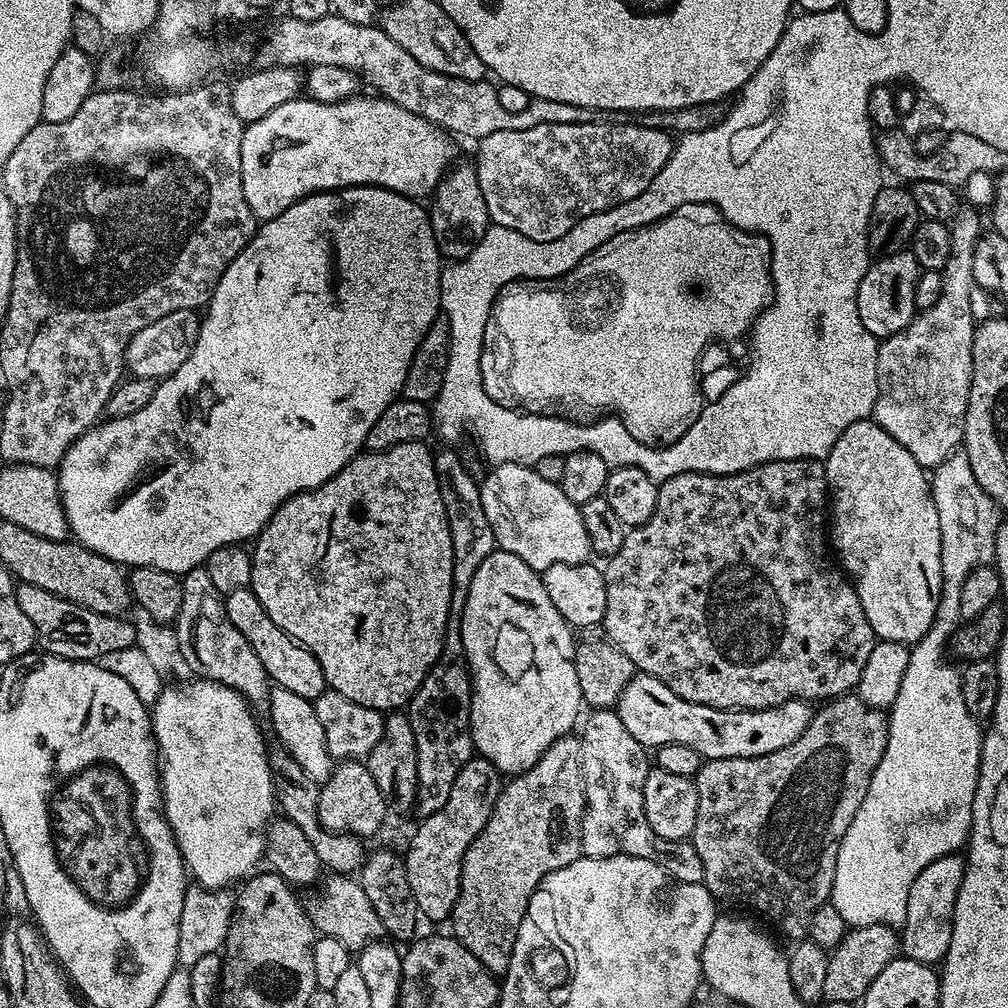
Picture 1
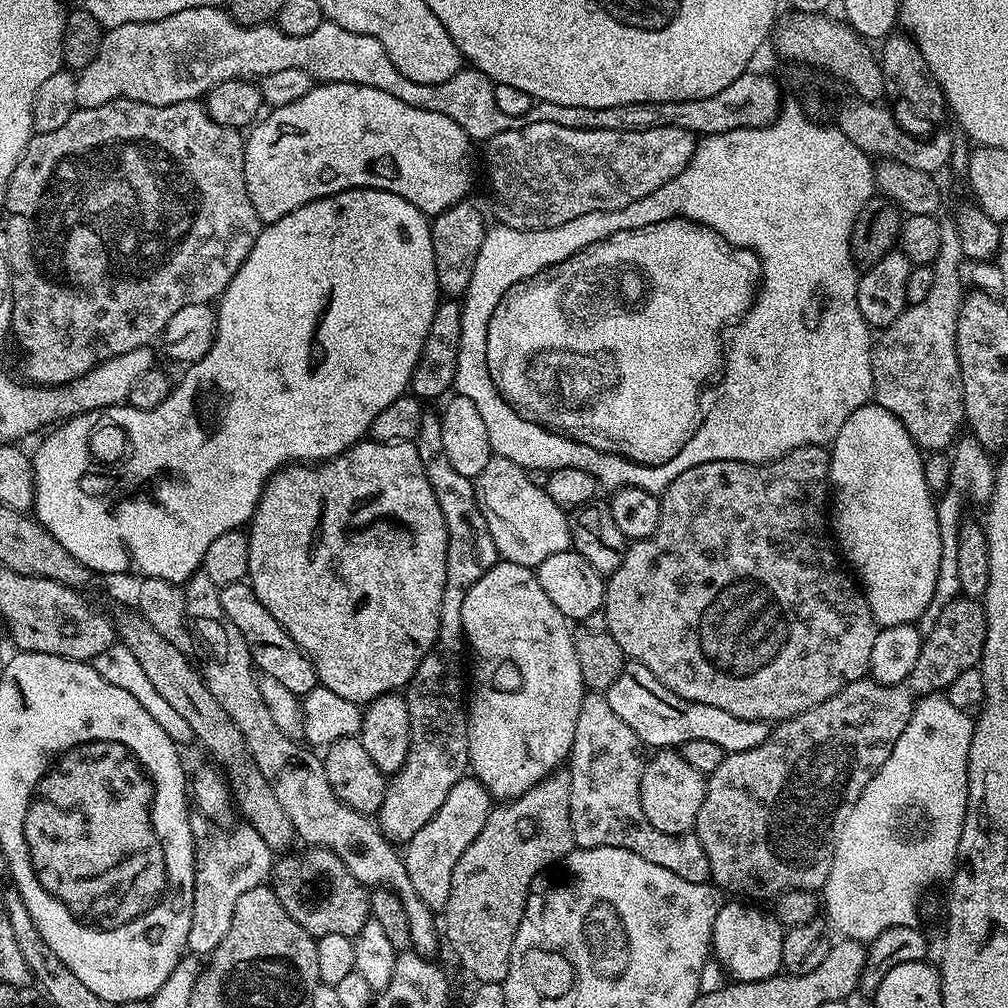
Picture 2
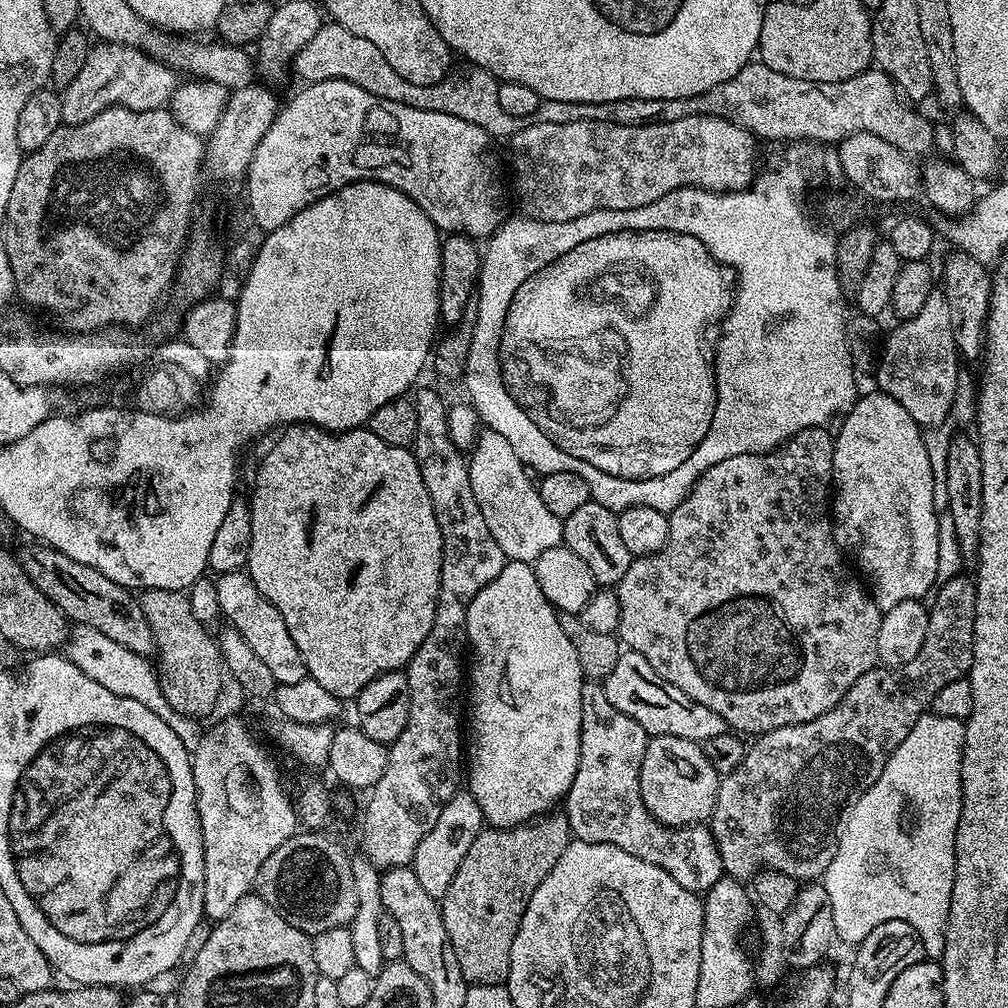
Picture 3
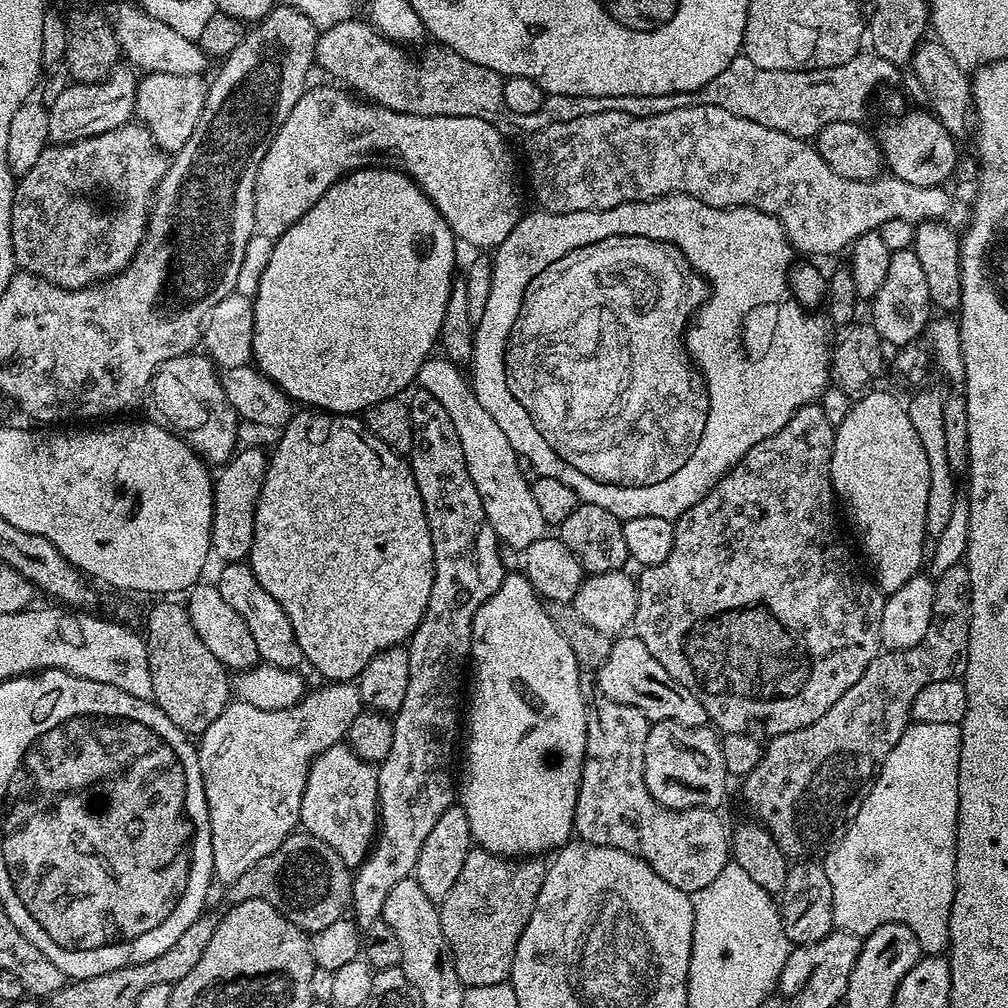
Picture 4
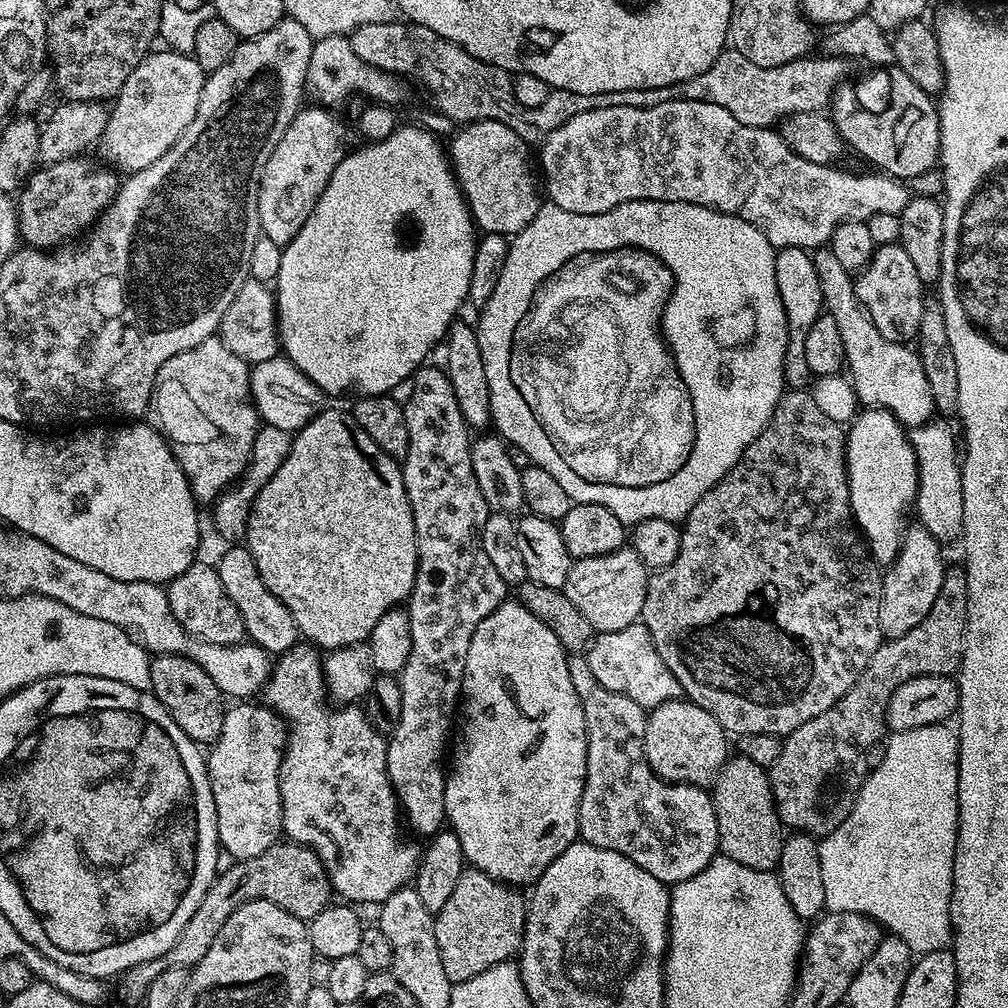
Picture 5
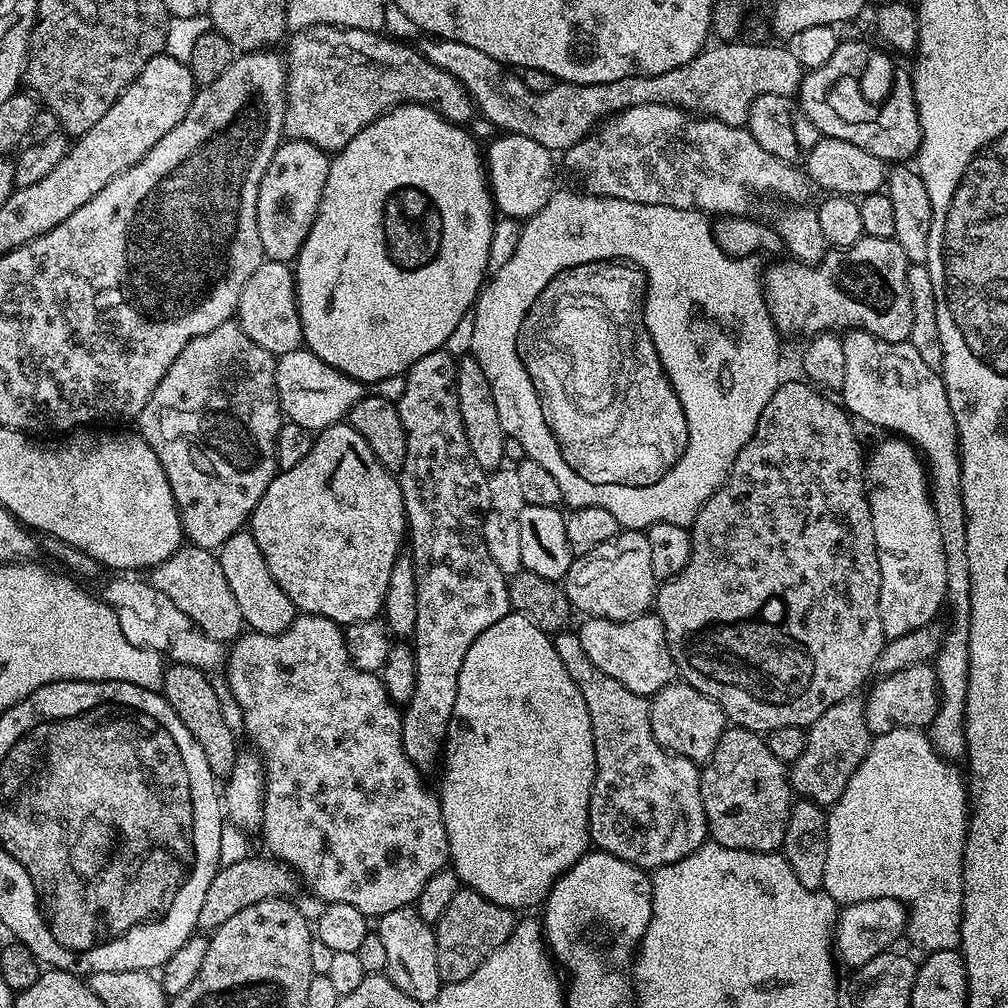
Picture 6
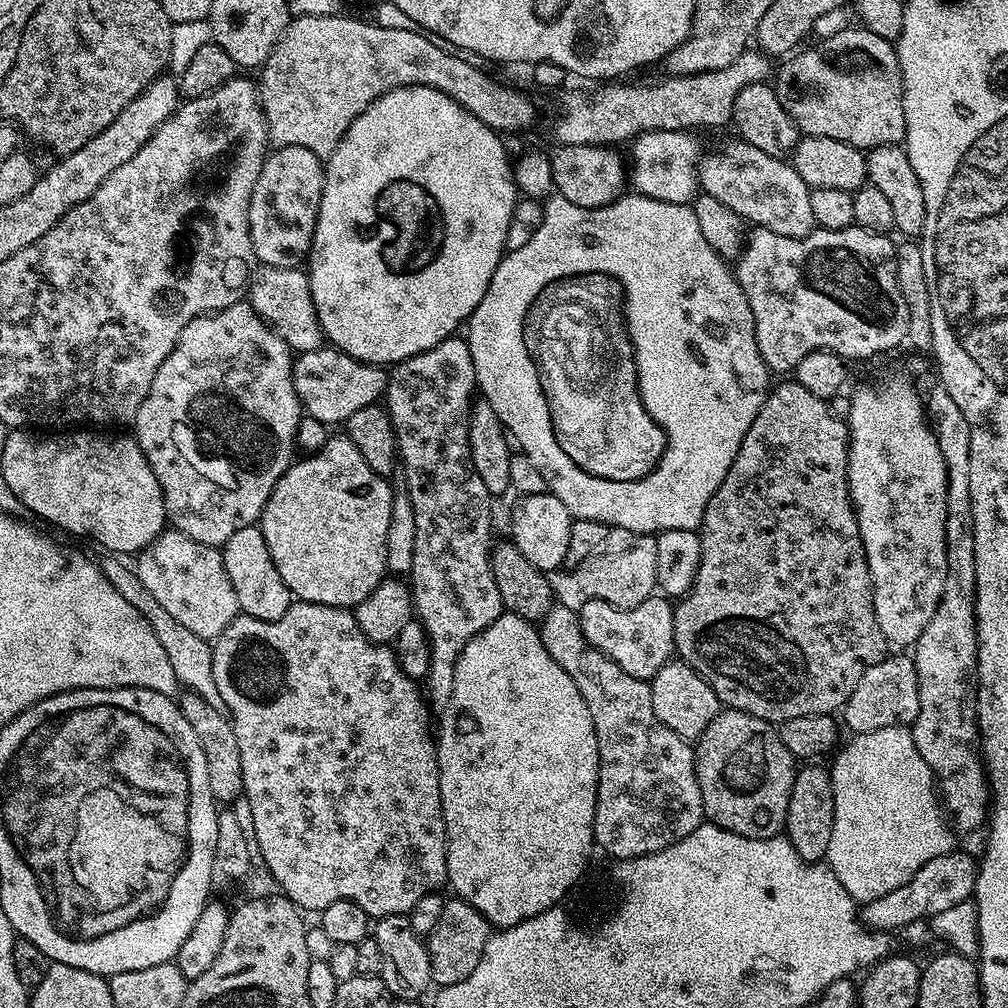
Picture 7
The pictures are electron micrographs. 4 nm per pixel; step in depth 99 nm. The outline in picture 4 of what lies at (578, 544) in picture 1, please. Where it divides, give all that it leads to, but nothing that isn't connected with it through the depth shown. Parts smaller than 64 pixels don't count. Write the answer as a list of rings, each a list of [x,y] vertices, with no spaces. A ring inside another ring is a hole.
[[[431,356],[424,360],[419,368],[419,374],[416,382],[419,387],[433,394],[446,409],[446,414],[450,417],[450,422],[454,425],[454,430],[458,433],[458,440],[462,445],[463,458],[466,459],[467,470],[470,473],[471,481],[474,482],[475,489],[478,490],[479,497],[482,498],[483,509],[486,510],[487,520],[491,528],[495,531],[497,539],[512,550],[523,550],[528,548],[531,542],[537,541],[538,538],[545,535],[548,525],[542,518],[538,506],[535,505],[534,494],[531,483],[526,481],[517,469],[517,453],[510,442],[507,441],[506,434],[498,427],[498,422],[487,413],[486,408],[478,401],[477,394],[473,390],[471,381],[463,372],[459,365],[453,363],[444,356]]]

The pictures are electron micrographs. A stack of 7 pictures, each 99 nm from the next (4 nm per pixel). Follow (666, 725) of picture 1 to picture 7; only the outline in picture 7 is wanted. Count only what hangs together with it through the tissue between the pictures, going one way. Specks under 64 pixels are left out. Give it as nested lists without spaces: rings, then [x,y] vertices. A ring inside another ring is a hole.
[[[654,594],[646,602],[633,608],[610,606],[610,602],[601,600],[585,599],[583,603],[584,605],[579,605],[578,615],[586,642],[590,642],[590,646],[594,646],[594,650],[606,654],[608,660],[618,662],[618,666],[622,666],[622,670],[626,670],[626,674],[639,680],[651,681],[652,676],[658,674],[660,667],[673,659],[676,643],[674,642],[674,604],[671,599]]]

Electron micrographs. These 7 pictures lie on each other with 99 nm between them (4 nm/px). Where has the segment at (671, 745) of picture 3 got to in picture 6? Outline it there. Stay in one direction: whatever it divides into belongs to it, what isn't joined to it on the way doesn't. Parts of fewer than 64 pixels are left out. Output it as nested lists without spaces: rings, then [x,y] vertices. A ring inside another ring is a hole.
[[[683,682],[667,684],[651,697],[648,705],[650,730],[654,730],[654,738],[673,756],[681,756],[687,760],[706,762],[714,754],[714,746],[726,731],[724,711],[706,694],[694,690],[694,686]]]

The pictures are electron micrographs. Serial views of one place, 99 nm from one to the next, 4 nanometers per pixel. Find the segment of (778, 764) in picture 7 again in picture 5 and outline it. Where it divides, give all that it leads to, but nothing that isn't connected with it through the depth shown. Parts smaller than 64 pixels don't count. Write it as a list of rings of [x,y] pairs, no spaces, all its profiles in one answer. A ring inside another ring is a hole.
[[[739,754],[733,755],[725,760],[724,765],[717,772],[710,788],[710,795],[714,814],[718,818],[718,838],[722,855],[726,858],[734,858],[734,862],[742,862],[742,866],[750,866],[750,870],[773,871],[780,862],[786,829],[780,821],[766,769],[758,766],[758,762],[750,762],[750,758]]]

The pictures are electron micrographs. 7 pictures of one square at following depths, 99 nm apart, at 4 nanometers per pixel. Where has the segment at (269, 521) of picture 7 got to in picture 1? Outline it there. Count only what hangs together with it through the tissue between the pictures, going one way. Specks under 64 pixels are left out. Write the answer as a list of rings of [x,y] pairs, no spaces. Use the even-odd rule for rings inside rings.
[[[423,440],[402,442],[381,452],[361,451],[334,478],[322,486],[308,492],[291,496],[270,518],[270,522],[255,537],[252,553],[252,593],[262,602],[266,614],[290,634],[322,666],[328,688],[350,698],[367,708],[374,708],[381,714],[400,710],[412,699],[412,695],[422,686],[426,674],[444,651],[444,632],[448,628],[450,598],[452,597],[452,575],[454,574],[454,546],[450,538],[450,526],[446,518],[446,506],[442,506],[442,494],[438,490],[438,474],[434,470],[434,452]]]

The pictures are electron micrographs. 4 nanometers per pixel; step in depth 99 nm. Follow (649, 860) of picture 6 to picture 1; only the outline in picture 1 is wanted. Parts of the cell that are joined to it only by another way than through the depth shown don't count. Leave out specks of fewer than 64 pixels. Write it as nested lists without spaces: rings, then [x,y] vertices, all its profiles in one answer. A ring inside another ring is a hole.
[[[598,708],[591,715],[588,721],[583,721],[584,732],[579,733],[584,783],[581,853],[594,858],[646,858],[665,868],[676,880],[703,884],[702,858],[698,858],[698,850],[694,850],[688,840],[658,838],[654,830],[650,830],[650,822],[646,822],[642,786],[646,786],[650,756],[644,745],[630,734],[630,730],[626,730],[626,726],[622,726],[622,718],[615,710]]]

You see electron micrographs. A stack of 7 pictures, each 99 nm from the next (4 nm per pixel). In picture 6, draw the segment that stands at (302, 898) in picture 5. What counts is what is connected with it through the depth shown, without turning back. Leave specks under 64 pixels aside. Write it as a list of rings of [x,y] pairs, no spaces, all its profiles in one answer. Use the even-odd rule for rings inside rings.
[[[267,855],[264,856],[248,856],[245,860],[236,860],[233,864],[225,863],[217,868],[210,886],[206,889],[202,910],[198,910],[196,927],[201,933],[215,932],[218,926],[222,926],[222,922],[234,918],[238,910],[246,910],[246,906],[254,906],[254,902],[295,897],[296,884],[298,888],[296,873],[287,864],[282,864]]]

